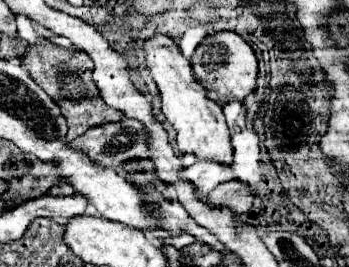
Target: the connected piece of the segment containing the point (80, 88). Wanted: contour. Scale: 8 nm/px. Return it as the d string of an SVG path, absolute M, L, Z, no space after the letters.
M31 45L27 53L23 55L25 69L31 73L31 77L49 93L49 97L61 107L61 113L67 119L69 133L67 141L73 141L75 137L83 135L89 127L103 125L107 121L121 121L125 115L123 111L117 111L109 107L93 81L93 61L87 53L77 49L65 49L65 47L53 47L53 45Z

